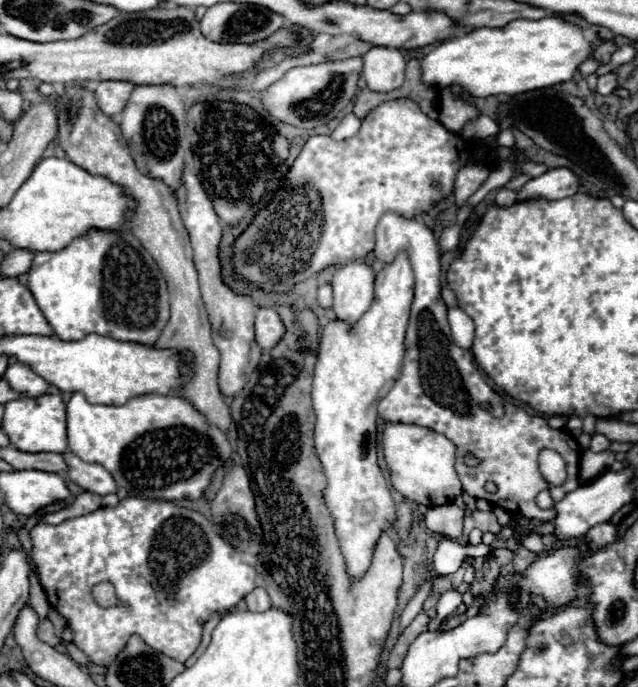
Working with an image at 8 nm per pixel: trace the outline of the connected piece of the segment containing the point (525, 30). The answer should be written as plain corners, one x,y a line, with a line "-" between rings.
554,15
540,21
516,19
498,29
482,27
480,31
442,41
420,59
420,69
426,85
438,89
458,85
472,97
492,97
518,95
570,81
576,67
588,57
590,43
584,39
582,29

